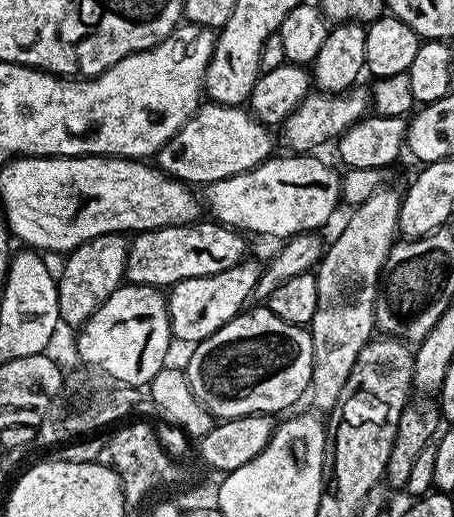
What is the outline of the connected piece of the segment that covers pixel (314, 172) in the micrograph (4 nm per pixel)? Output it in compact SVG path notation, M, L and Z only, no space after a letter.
M272 155L266 161L262 161L257 167L253 167L248 173L241 175L233 175L229 179L221 179L215 181L212 185L206 186L207 201L205 197L205 205L211 208L210 216L218 221L220 225L228 226L236 231L246 231L248 234L260 233L263 237L281 237L280 239L288 239L297 236L299 233L310 233L319 231L323 224L330 219L335 213L335 208L341 205L341 173L340 170L330 169L325 162L319 158L319 155L286 155L287 157L278 157Z

